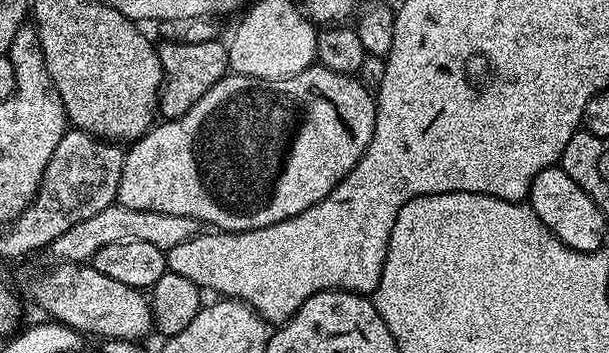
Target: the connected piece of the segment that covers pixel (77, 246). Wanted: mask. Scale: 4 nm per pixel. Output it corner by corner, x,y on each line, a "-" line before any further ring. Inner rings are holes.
112,203
104,210
84,222
78,222
61,237
53,241
50,252
60,262
82,264
91,261
98,250
111,244
127,244
139,246
142,242
150,242
150,246
158,246
158,250
168,253
174,246
194,238
201,231
200,221
186,218
186,214
162,214
158,210
130,210
121,204

